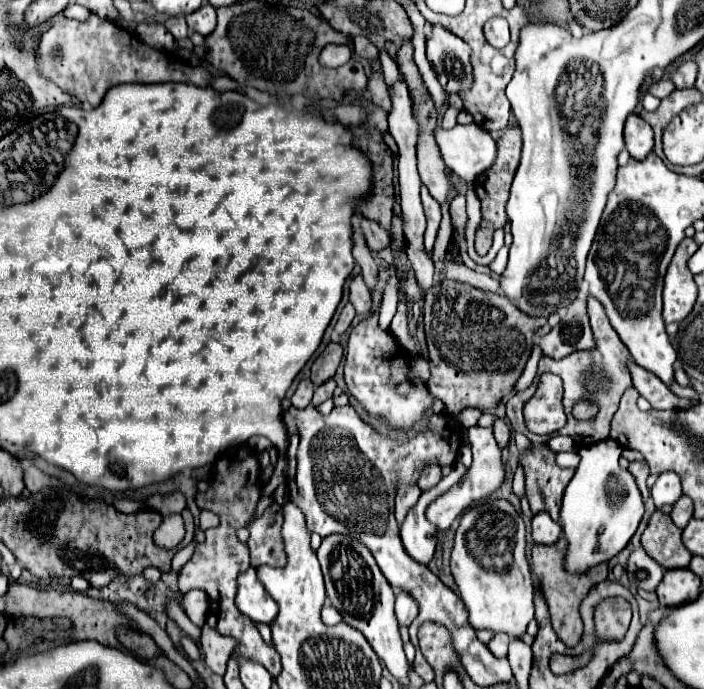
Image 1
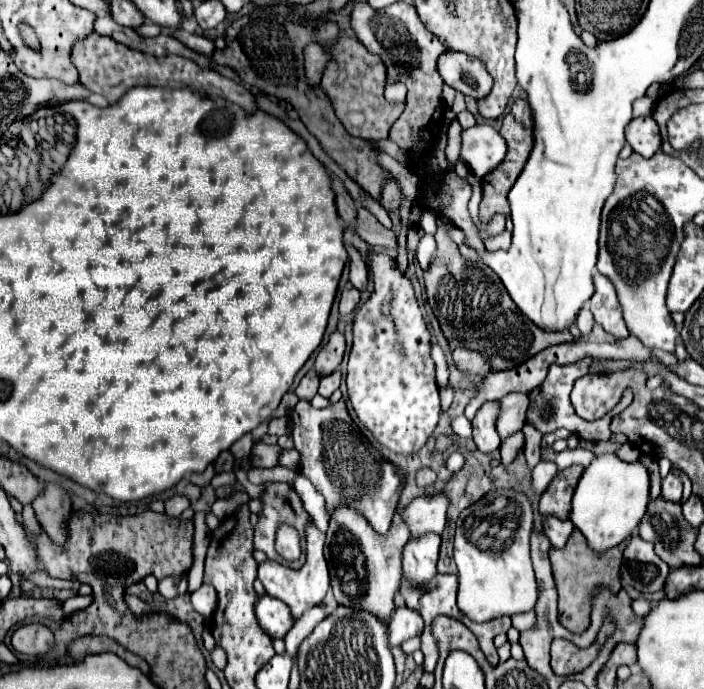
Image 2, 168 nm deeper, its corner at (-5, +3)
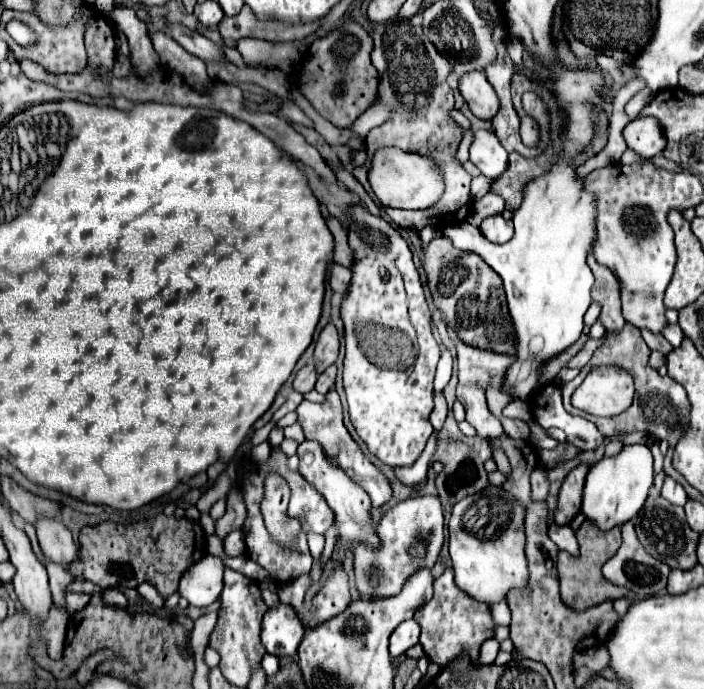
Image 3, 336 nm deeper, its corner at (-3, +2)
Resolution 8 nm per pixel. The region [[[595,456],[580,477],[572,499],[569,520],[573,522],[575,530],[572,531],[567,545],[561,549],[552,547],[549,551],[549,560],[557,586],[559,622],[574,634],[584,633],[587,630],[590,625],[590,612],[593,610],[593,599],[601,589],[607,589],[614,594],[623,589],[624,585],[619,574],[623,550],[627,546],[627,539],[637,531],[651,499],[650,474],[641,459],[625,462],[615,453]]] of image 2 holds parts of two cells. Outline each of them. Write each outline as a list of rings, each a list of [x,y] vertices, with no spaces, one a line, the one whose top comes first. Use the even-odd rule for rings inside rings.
[[[615,453],[595,456],[576,485],[569,520],[584,534],[590,548],[603,551],[626,542],[637,531],[651,499],[651,483],[641,459],[625,462]]]
[[[580,529],[572,531],[567,545],[561,549],[551,548],[549,560],[553,570],[555,585],[557,586],[557,609],[559,622],[574,634],[584,633],[590,625],[590,615],[593,610],[593,599],[601,589],[607,589],[618,594],[624,585],[619,574],[623,558],[623,550],[627,546],[625,541],[609,550],[597,551],[590,548]]]

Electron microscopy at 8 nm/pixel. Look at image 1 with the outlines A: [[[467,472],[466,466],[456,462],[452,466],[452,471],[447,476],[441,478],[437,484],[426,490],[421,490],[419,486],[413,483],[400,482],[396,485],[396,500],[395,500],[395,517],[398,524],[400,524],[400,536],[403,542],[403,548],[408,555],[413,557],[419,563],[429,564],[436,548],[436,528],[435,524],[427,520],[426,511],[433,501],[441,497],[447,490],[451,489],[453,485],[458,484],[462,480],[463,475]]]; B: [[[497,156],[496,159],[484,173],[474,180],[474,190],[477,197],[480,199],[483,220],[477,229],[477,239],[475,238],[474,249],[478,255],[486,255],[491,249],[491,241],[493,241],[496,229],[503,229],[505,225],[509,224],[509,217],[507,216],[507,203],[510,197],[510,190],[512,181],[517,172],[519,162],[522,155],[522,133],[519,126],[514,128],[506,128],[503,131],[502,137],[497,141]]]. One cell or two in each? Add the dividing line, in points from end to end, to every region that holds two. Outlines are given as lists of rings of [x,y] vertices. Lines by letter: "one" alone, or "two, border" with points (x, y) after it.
A: two, border (422, 490), (414, 505), (404, 516), (401, 524)
B: one

